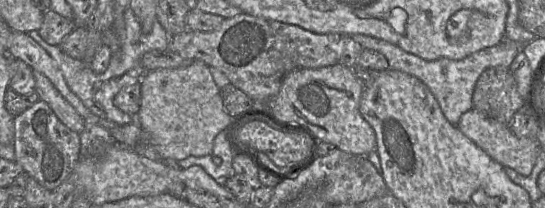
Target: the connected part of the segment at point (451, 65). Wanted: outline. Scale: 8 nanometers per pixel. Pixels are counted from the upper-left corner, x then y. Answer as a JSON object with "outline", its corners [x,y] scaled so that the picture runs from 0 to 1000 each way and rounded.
{"outline":[[[646,163],[640,173],[668,236],[686,240],[703,260],[710,279],[717,332],[750,356],[776,394],[789,428],[804,486],[815,558],[829,601],[839,601],[846,553],[868,514],[868,438],[884,341],[895,322],[936,322],[945,269],[963,216],[928,188],[925,168],[925,188],[914,212],[883,236],[850,284],[807,279],[785,293],[695,183],[668,163]]]}

